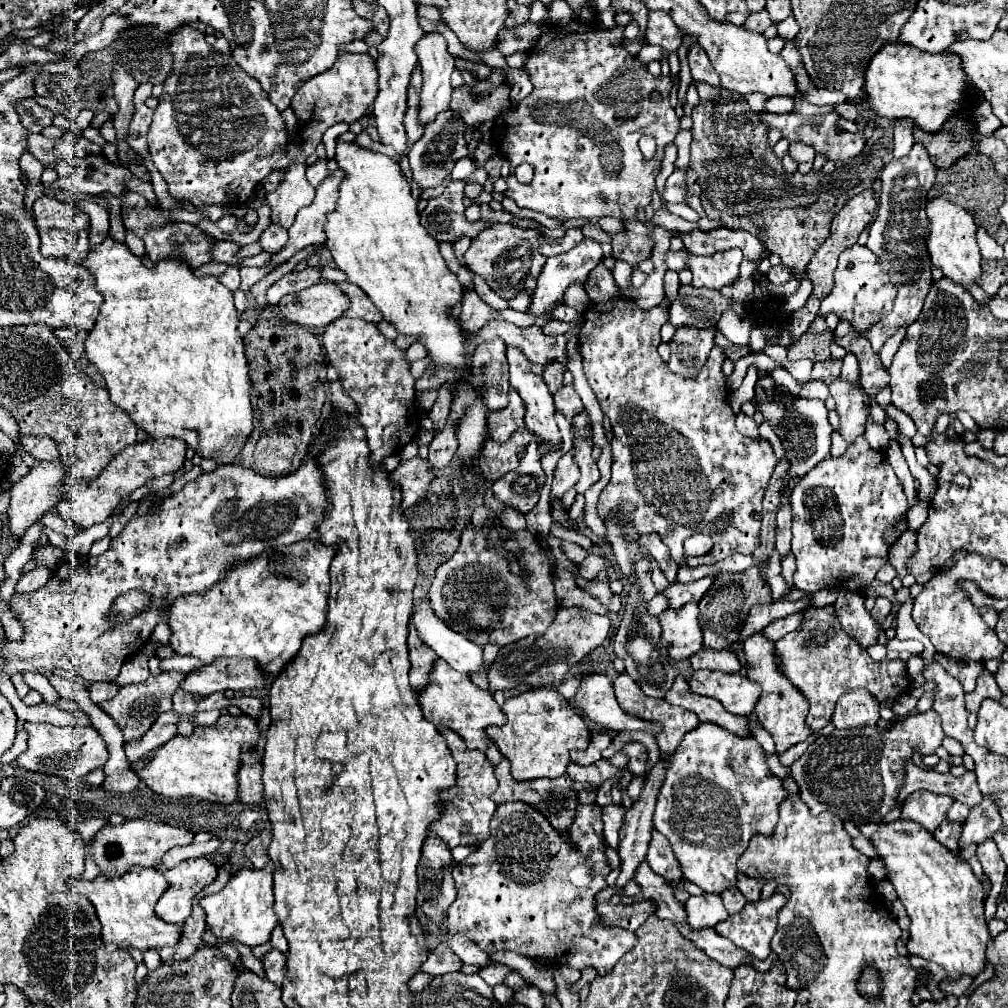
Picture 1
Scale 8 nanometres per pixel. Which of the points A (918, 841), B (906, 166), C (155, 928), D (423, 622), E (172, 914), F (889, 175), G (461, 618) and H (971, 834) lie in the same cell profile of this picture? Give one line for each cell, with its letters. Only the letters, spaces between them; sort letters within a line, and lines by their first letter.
A
B F
C
D
E
G
H

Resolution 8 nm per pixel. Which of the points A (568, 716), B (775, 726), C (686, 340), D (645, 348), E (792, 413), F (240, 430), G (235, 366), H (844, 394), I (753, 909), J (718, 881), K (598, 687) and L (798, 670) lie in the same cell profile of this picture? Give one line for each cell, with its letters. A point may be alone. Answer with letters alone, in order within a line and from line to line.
A
B
C
D
E
F G
H
I
J
K
L

